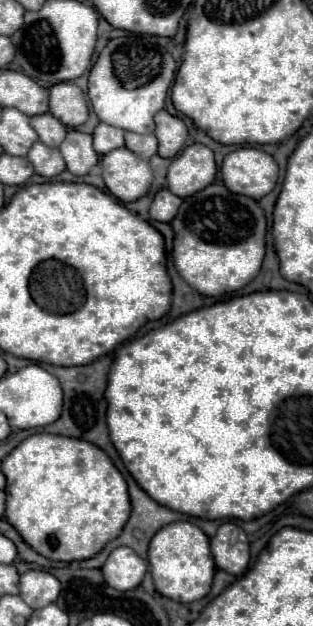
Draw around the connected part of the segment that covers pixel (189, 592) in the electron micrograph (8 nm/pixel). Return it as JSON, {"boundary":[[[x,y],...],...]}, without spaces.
{"boundary":[[[173,522],[163,526],[149,544],[149,570],[159,594],[175,602],[195,602],[207,596],[211,590],[215,562],[209,550],[209,538],[205,532],[191,522]]]}

